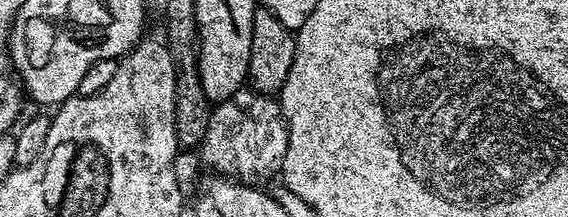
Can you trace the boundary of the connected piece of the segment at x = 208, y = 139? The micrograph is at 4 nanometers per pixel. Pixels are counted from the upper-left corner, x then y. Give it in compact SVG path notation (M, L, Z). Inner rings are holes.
M244 88L212 109L209 128L197 154L203 157L209 169L216 170L216 175L237 176L243 184L255 184L258 178L278 175L282 171L286 147L287 121L278 101L254 88Z

